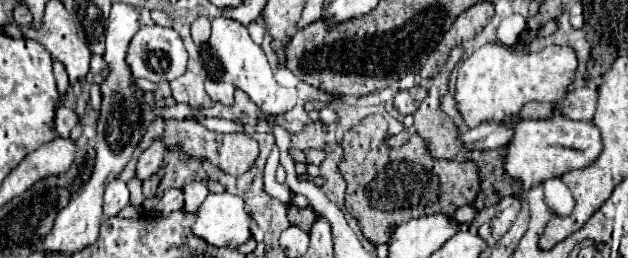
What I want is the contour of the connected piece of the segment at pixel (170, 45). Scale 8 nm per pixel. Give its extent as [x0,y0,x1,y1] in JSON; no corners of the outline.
[127,26,187,82]

